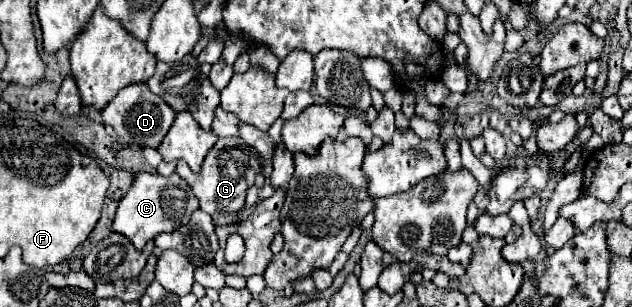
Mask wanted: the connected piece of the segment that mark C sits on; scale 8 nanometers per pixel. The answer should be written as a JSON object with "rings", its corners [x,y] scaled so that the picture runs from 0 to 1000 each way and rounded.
{"rings":[[[218,560],[212,573],[212,593],[199,638],[190,651],[184,710],[177,730],[180,756],[196,762],[199,775],[209,782],[209,795],[225,814],[234,782],[241,782],[253,756],[275,756],[288,730],[294,730],[304,704],[304,691],[313,678],[313,651],[278,560],[272,573],[253,573],[253,567],[234,567],[234,560]]]}

